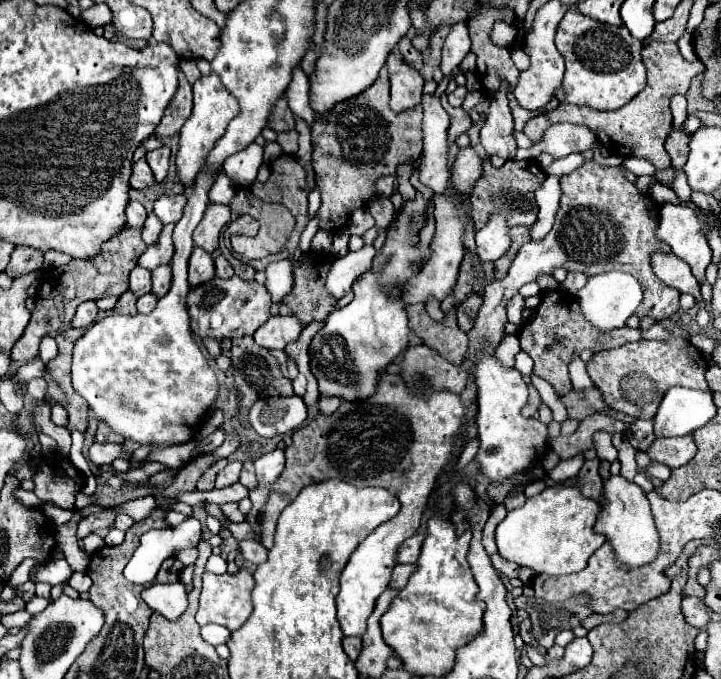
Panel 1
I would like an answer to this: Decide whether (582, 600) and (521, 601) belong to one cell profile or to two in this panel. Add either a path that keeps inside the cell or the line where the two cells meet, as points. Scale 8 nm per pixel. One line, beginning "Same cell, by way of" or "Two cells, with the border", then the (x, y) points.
Same cell, by way of (557, 606)

